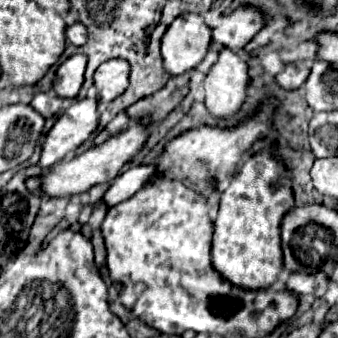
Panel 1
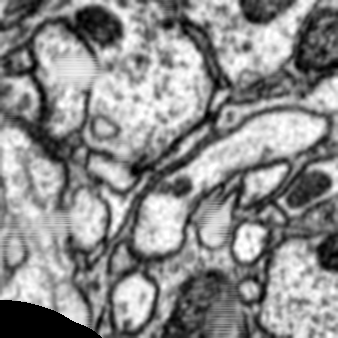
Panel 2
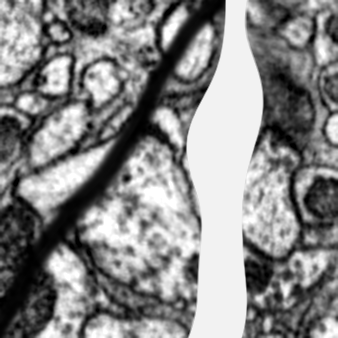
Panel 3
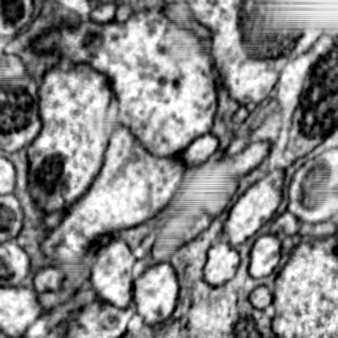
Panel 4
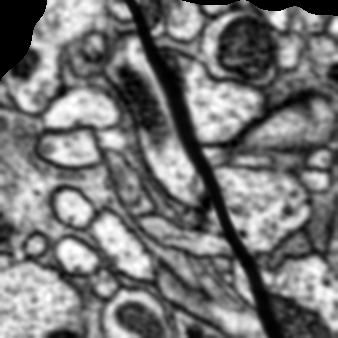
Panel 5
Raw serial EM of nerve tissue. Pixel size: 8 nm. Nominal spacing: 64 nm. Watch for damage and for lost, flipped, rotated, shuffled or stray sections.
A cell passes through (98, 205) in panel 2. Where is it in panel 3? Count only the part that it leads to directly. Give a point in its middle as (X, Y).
(191, 58)

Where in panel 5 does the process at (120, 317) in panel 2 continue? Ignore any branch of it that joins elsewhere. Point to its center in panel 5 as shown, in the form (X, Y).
(74, 150)

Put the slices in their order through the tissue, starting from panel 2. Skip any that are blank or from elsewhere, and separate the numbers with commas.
2, 3, 1, 4, 5

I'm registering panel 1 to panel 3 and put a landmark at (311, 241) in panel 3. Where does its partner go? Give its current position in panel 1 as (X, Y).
(289, 283)

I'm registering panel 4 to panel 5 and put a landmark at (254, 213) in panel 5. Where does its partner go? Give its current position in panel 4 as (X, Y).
(165, 67)

